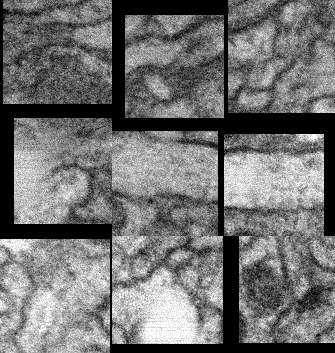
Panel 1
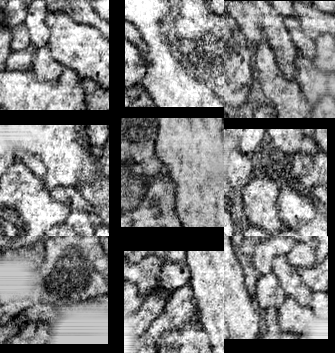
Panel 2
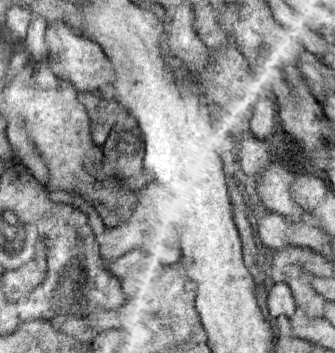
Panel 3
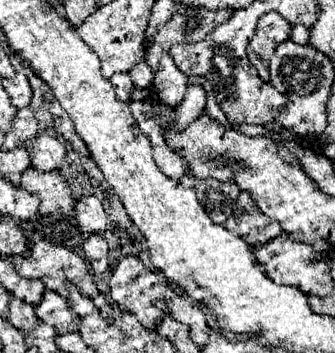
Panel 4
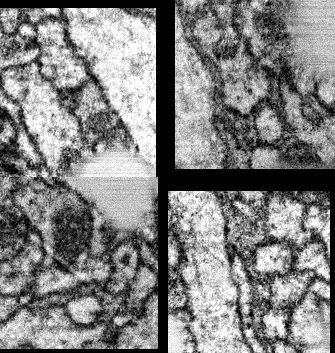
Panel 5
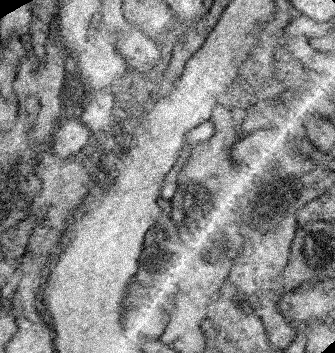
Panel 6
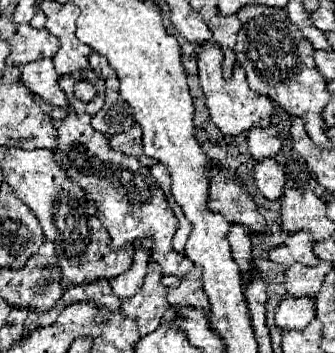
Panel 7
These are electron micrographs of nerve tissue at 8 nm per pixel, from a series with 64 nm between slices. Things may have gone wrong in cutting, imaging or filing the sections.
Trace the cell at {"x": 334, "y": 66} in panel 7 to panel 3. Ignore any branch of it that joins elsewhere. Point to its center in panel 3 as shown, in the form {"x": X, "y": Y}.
{"x": 311, "y": 41}

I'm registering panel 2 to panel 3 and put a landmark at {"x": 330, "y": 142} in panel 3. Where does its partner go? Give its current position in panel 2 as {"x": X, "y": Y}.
{"x": 318, "y": 160}

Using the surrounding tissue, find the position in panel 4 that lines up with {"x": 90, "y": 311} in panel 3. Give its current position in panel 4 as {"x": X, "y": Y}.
{"x": 194, "y": 31}

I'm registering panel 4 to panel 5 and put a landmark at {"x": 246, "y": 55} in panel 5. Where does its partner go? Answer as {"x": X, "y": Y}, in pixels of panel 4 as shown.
{"x": 139, "y": 308}

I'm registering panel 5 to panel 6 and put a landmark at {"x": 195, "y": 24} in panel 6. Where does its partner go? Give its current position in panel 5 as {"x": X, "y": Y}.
{"x": 258, "y": 319}

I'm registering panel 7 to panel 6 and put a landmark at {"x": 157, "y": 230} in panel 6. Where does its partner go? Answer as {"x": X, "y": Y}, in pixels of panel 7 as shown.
{"x": 136, "y": 139}

